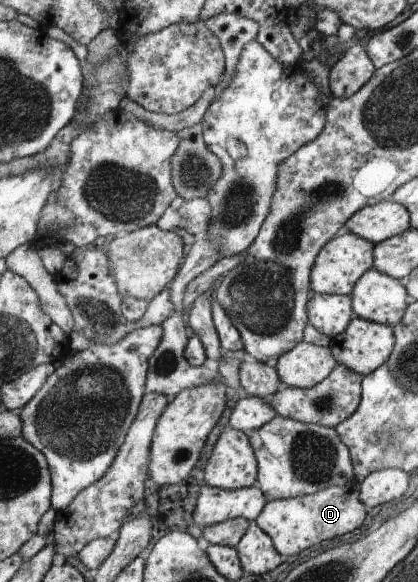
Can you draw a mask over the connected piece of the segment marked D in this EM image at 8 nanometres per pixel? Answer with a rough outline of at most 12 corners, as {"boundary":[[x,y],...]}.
{"boundary":[[361,484],[268,502],[256,522],[281,555],[359,529]]}

